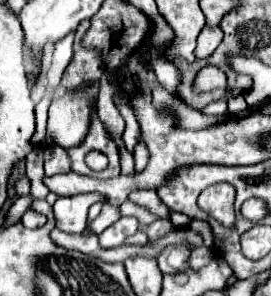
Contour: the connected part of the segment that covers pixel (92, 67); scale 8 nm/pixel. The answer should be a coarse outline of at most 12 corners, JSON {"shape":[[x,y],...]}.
{"shape":[[89,27],[77,28],[72,60],[61,84],[74,90],[99,80],[104,72],[100,52],[88,50],[81,40]]}

